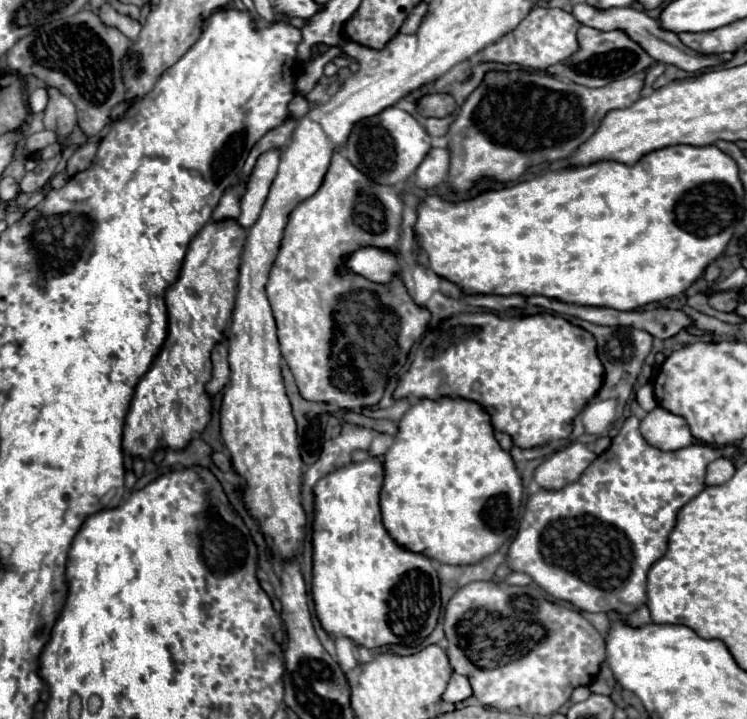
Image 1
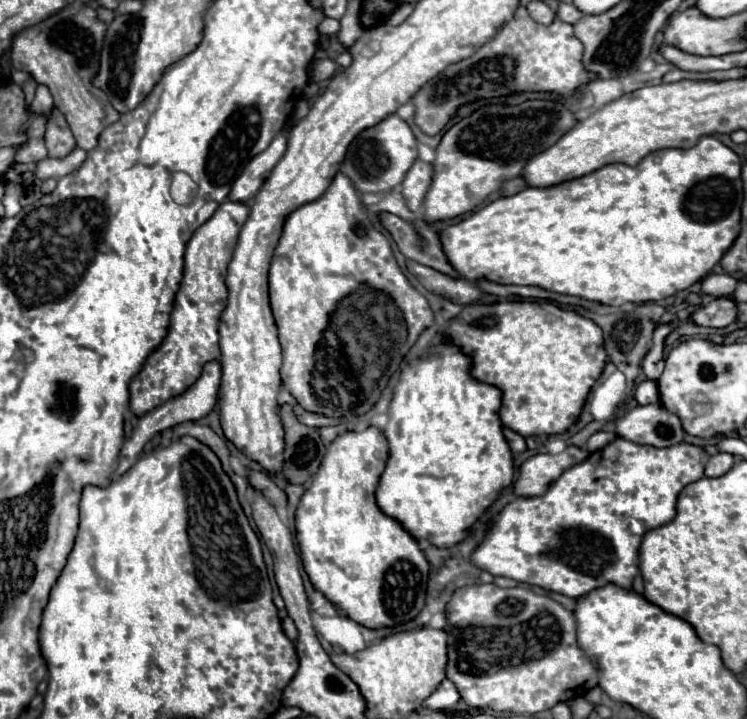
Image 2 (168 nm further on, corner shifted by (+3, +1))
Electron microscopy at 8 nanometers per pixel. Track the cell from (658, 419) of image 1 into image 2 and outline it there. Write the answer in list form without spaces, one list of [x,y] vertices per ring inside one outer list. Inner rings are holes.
[[[662,404],[636,406],[616,422],[616,434],[636,444],[666,448],[682,442],[684,428],[676,414],[664,410]]]

